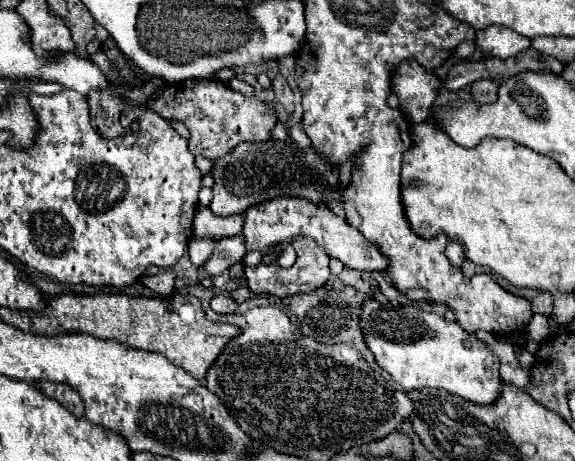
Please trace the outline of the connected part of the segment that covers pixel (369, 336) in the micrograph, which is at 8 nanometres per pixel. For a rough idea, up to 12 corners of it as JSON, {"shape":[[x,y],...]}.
{"shape":[[364,301],[378,365],[406,391],[478,405],[500,397],[500,359],[456,321]]}

